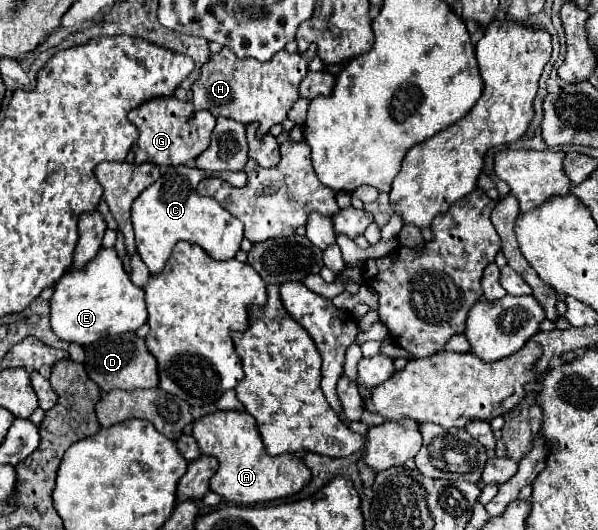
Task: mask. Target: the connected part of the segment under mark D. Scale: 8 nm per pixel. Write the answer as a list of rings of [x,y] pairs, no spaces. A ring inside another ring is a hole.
[[[121,333],[115,337],[99,339],[93,345],[85,347],[85,369],[89,377],[103,389],[143,389],[143,387],[159,387],[159,371],[157,359],[153,359],[151,351],[145,345],[145,339],[135,333]]]

